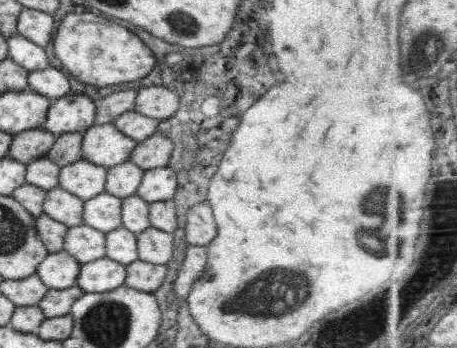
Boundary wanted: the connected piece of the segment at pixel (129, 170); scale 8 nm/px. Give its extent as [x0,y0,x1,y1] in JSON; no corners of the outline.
[105,162,145,198]

